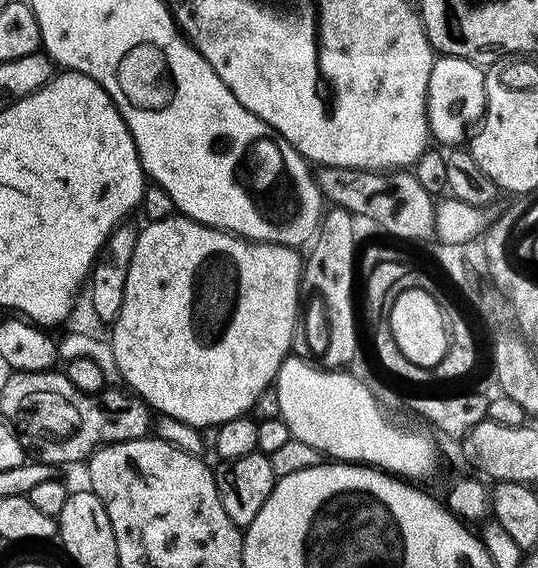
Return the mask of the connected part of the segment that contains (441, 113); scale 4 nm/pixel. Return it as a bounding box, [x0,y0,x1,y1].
[429,57,487,149]

